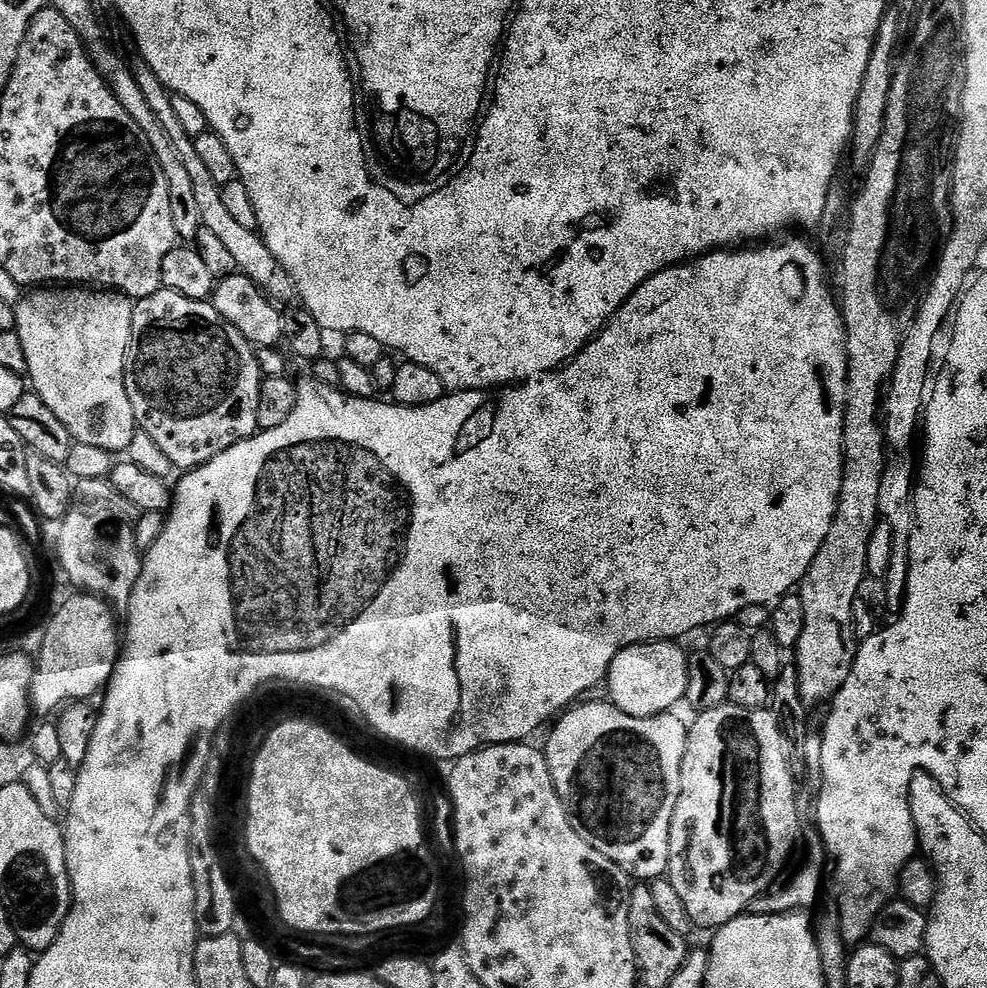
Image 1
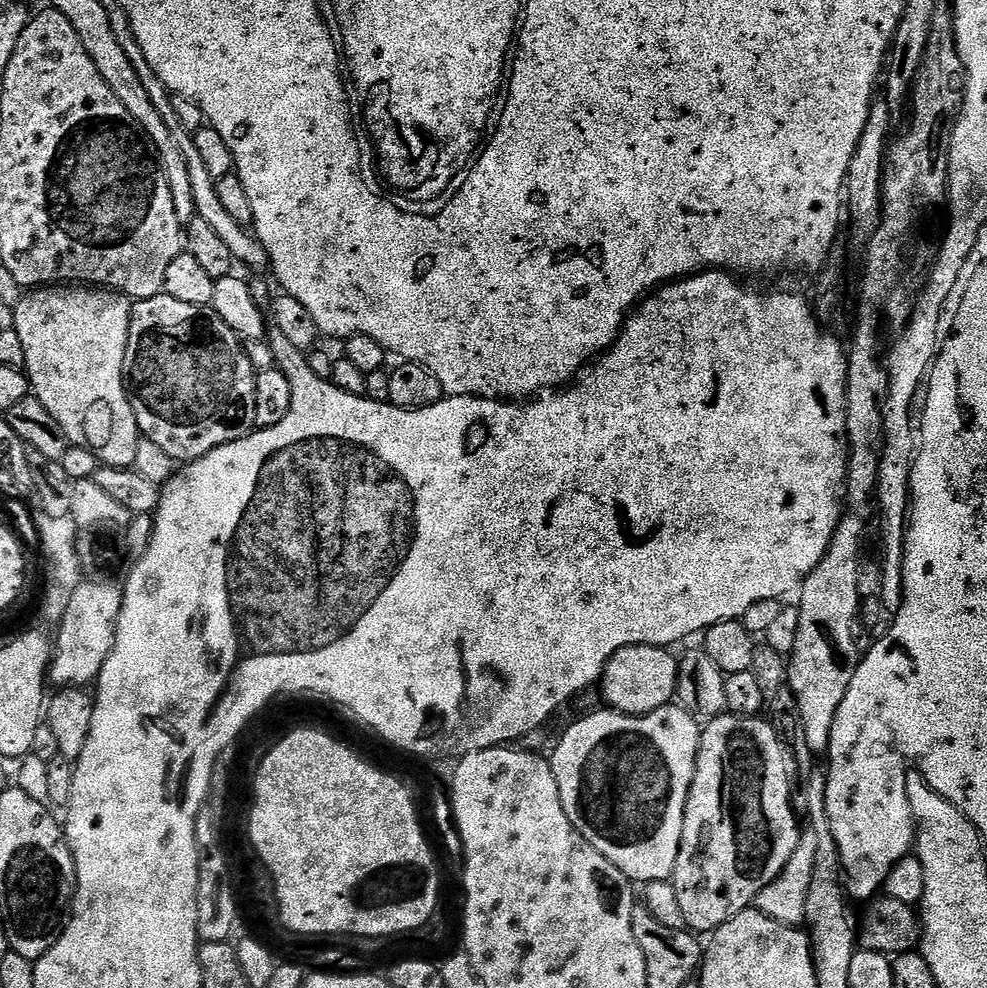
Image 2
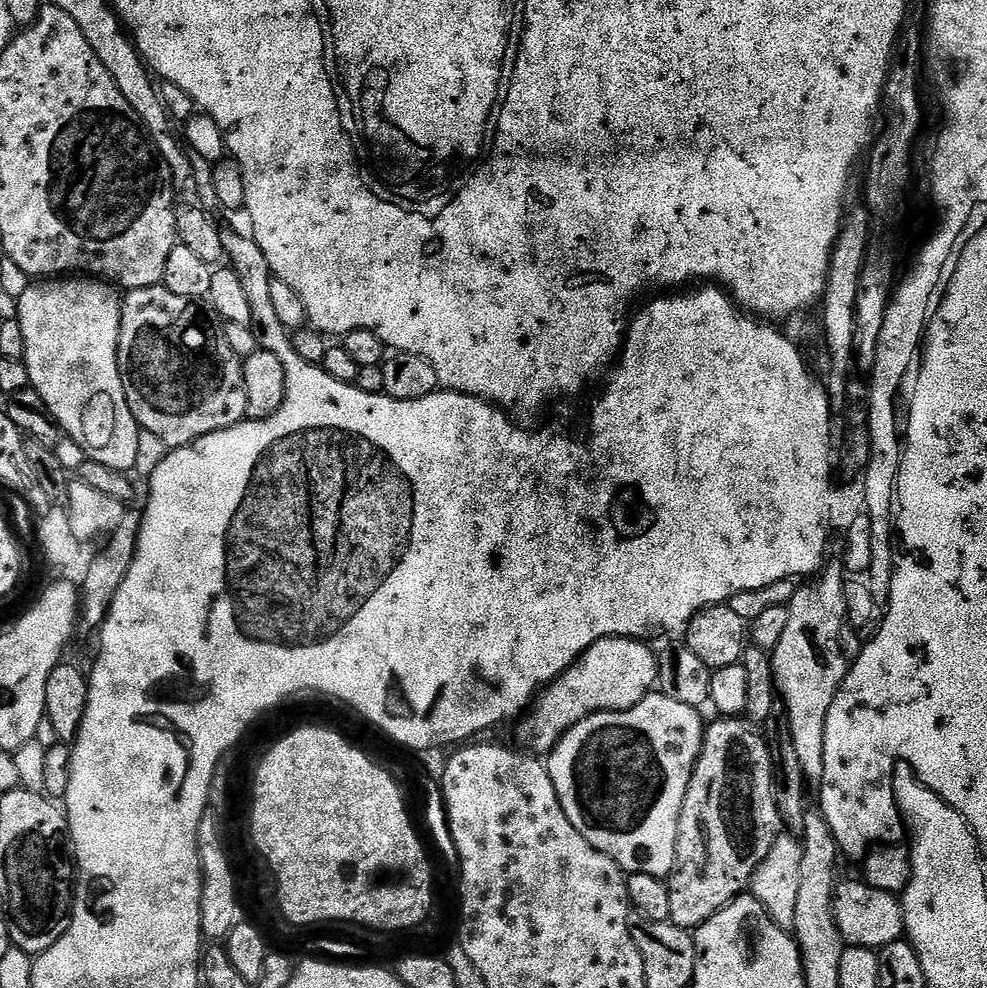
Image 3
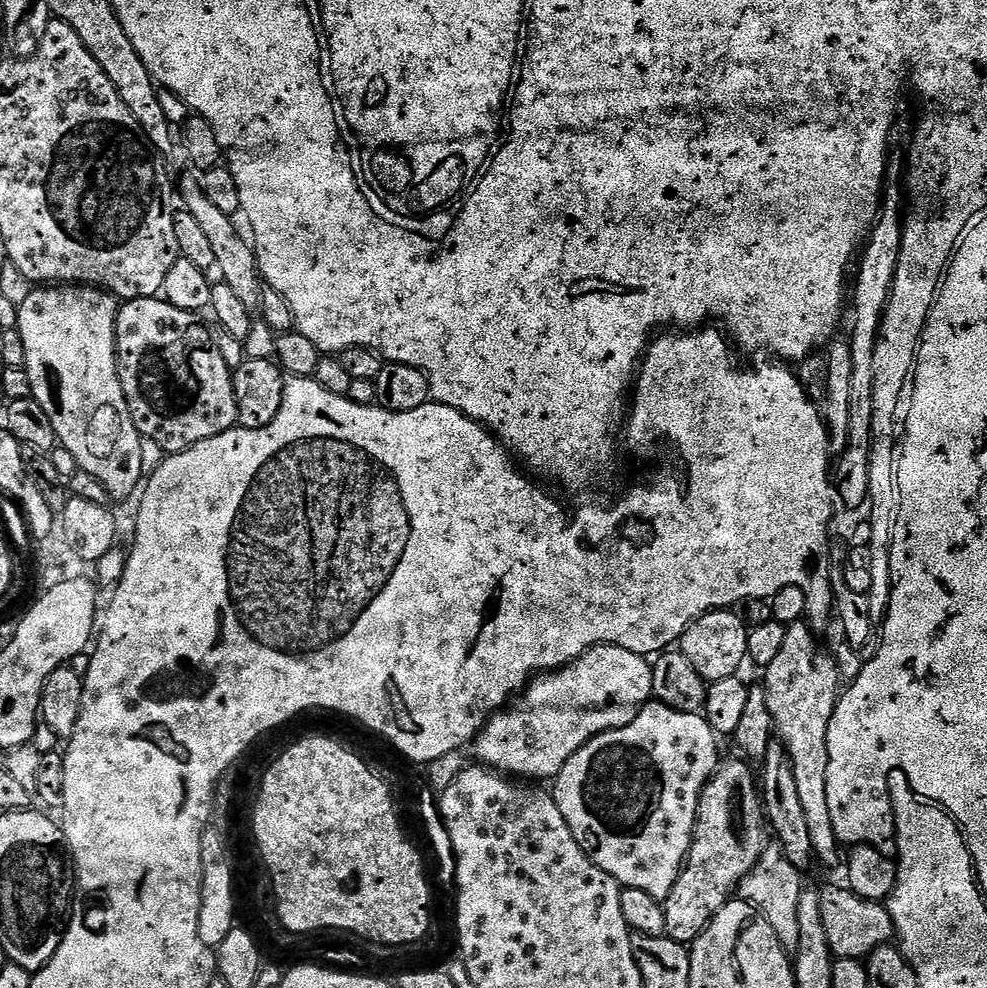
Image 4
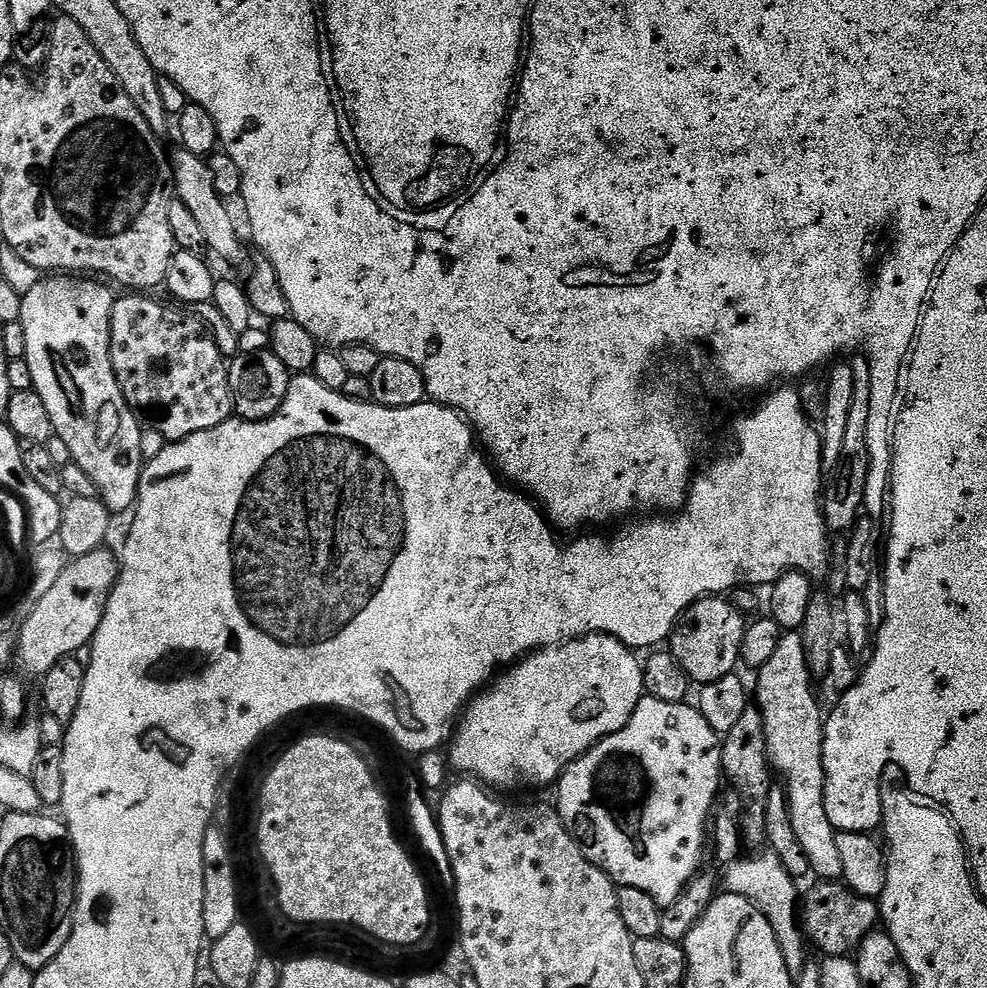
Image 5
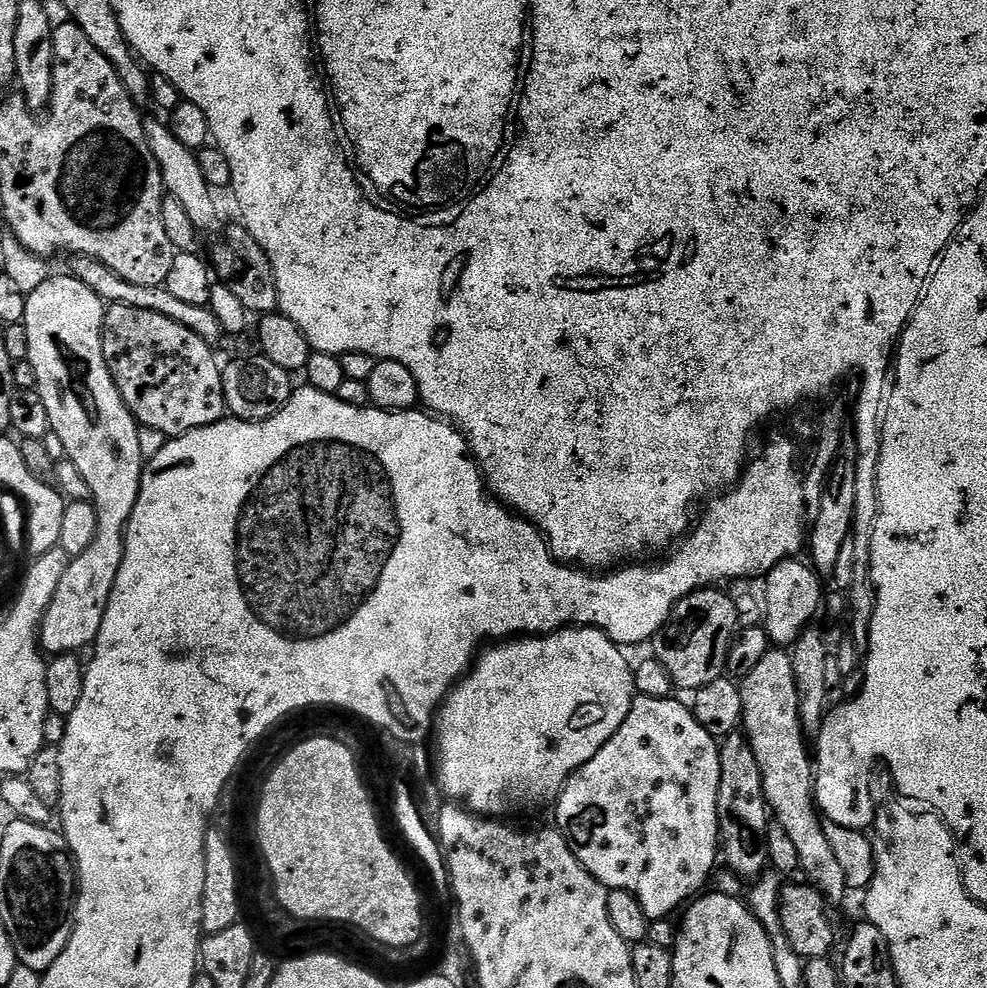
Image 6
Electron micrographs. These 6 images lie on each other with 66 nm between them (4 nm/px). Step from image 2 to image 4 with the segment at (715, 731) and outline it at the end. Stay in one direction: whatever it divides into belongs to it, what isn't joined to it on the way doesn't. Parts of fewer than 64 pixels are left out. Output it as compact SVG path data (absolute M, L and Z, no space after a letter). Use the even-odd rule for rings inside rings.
M725 759L704 787L684 869L678 882L674 882L674 890L662 902L666 914L664 935L685 946L697 940L718 910L737 895L743 879L755 868L770 843L757 773L756 776L752 773L753 765L747 759L739 759Z

